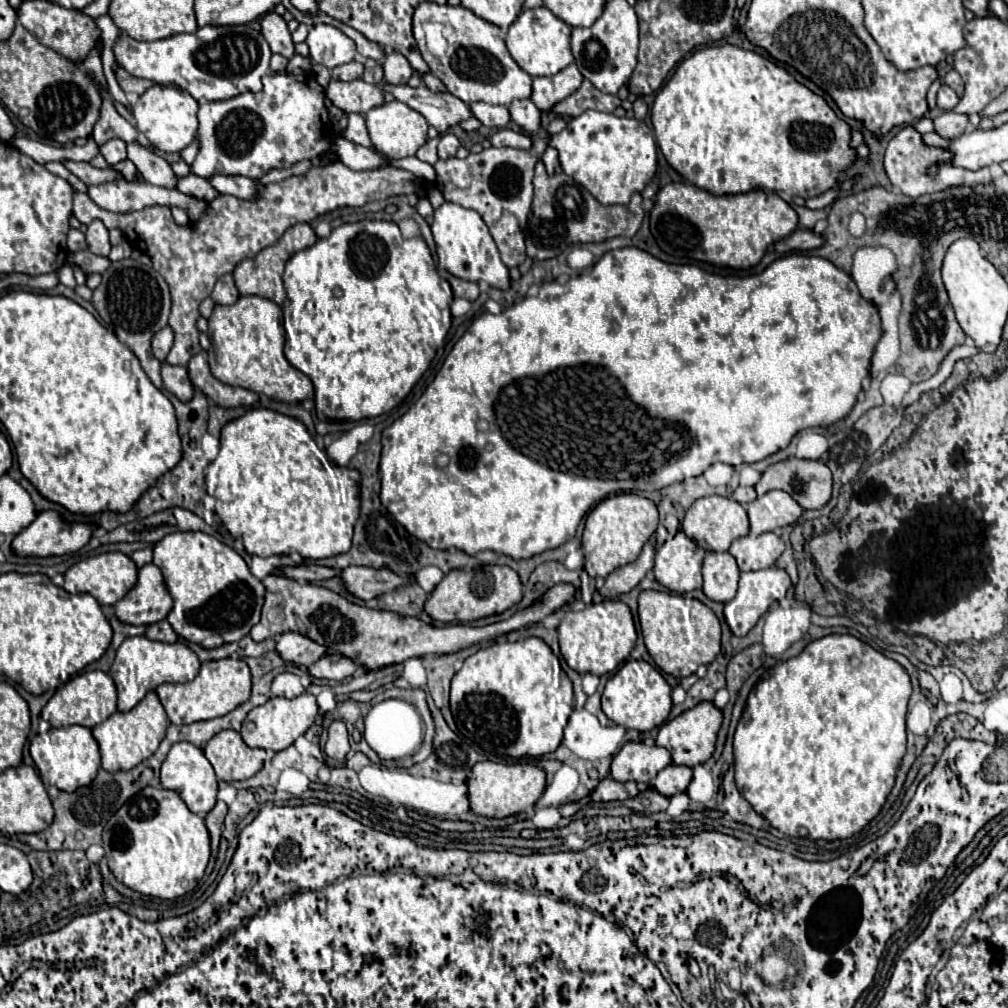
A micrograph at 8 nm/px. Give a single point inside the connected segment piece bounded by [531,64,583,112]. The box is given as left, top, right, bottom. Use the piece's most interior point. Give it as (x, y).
(548, 90)

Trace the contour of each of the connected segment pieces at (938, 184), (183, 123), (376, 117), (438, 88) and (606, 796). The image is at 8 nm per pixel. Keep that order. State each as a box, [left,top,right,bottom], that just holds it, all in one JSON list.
[[885,126,991,198],[133,86,197,152],[365,102,427,158],[421,74,447,94],[595,778,639,802]]

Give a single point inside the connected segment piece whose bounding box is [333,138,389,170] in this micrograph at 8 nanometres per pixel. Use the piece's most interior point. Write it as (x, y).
(357, 157)

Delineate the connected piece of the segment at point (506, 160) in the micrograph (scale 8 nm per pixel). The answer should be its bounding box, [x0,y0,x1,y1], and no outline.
[435,138,547,268]

